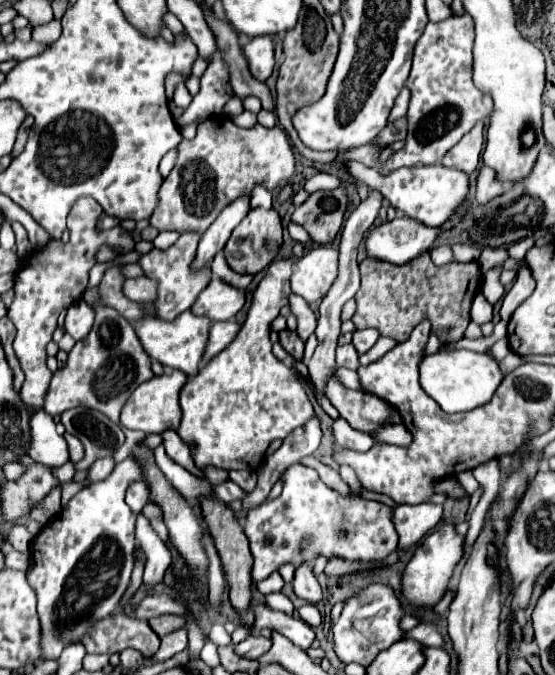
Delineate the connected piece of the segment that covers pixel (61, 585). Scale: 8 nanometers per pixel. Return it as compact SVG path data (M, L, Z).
M134 456L118 462L106 480L94 482L88 488L82 488L76 496L68 500L62 512L42 528L42 532L32 542L32 560L34 566L28 572L28 584L34 588L38 596L38 614L42 622L42 654L46 658L58 658L60 652L70 642L80 642L82 632L100 620L102 616L110 616L116 610L124 590L128 588L130 574L134 568L132 552L135 545L135 524L137 515L124 502L124 494L130 484L140 480L144 474L140 462Z

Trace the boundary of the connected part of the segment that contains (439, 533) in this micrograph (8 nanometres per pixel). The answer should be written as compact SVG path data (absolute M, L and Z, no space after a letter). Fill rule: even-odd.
M442 524L436 532L424 536L420 548L414 552L402 576L402 594L414 606L434 606L448 588L456 564L464 556L464 536L456 532L452 524Z

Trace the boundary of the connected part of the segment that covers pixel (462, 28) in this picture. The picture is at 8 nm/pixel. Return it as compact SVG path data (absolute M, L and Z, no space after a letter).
M468 14L426 24L424 34L414 46L412 70L406 80L406 88L410 90L410 104L406 112L408 134L402 150L394 152L384 164L378 164L380 174L386 176L402 166L438 164L438 160L454 144L458 144L476 122L490 116L490 96L482 96L472 82L472 44L474 26Z

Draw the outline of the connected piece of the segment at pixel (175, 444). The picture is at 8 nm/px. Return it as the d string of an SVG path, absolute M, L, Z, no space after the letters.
M170 430L162 432L162 446L166 448L166 454L174 462L178 462L180 466L184 466L192 474L198 474L200 476L200 472L196 470L196 464L192 460L192 448L178 436L178 432L170 432Z

